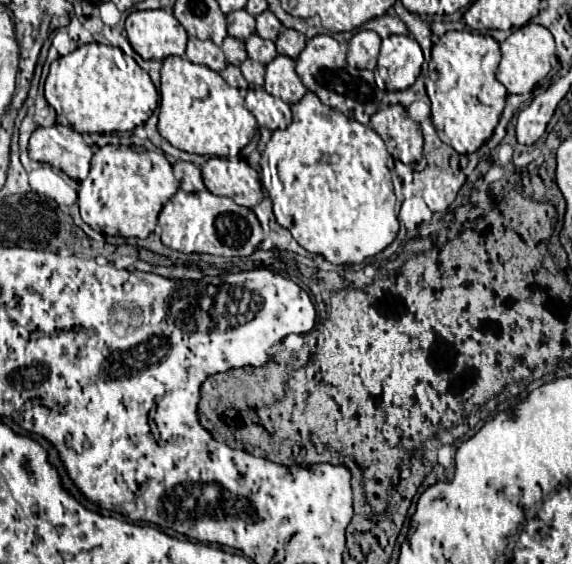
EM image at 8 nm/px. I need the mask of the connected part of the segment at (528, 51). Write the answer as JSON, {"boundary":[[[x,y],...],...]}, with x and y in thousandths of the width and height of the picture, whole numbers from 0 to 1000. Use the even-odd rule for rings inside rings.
{"boundary":[[[921,41],[876,76],[876,112],[869,122],[869,140],[883,151],[890,165],[928,165],[932,154],[963,126],[967,98],[970,73],[963,55],[953,51],[949,44]]]}

